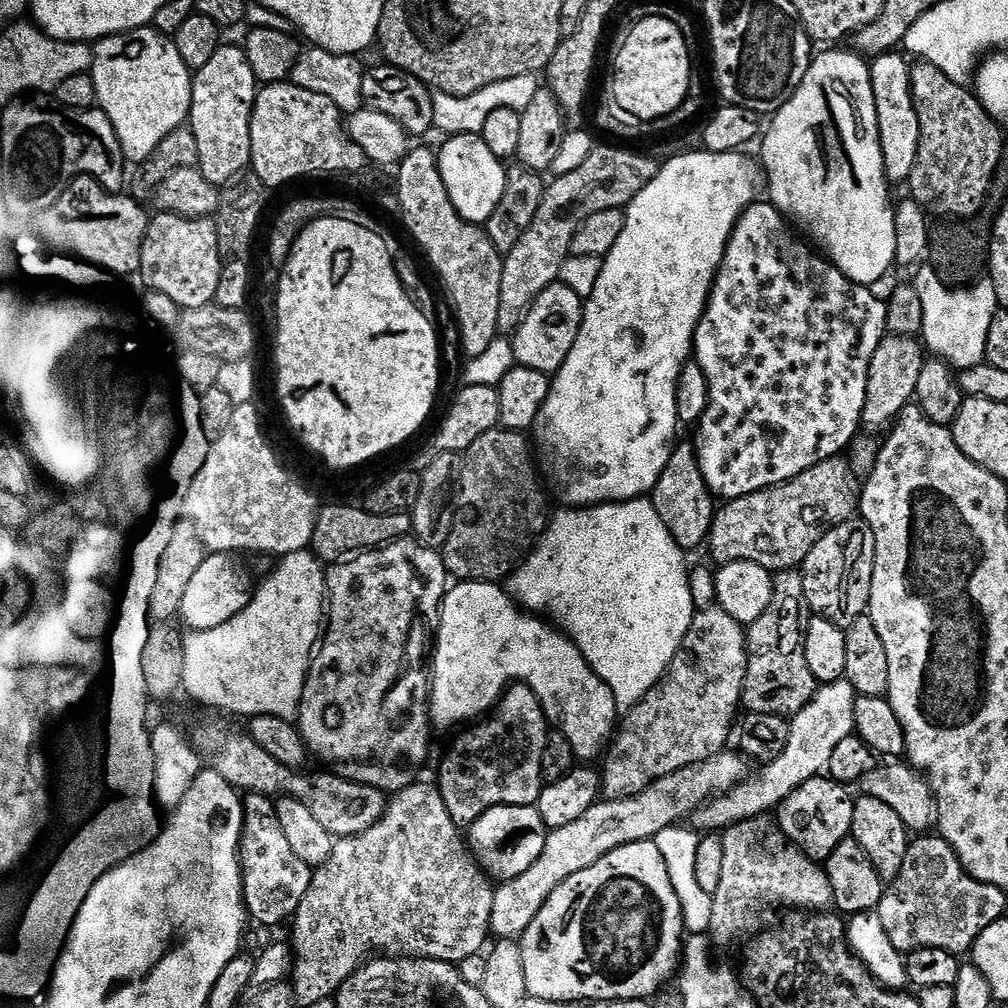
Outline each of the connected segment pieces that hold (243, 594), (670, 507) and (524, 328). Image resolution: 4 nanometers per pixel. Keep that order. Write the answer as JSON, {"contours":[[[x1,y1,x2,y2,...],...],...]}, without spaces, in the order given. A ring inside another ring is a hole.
{"contours":[[[219,551,205,557,182,600,179,617,191,631,222,626,222,623,228,622,246,608,255,592,256,580,253,580,250,566,246,562,247,555,242,552]],[[680,442,673,447,670,462,666,462,666,470,662,470,662,478,658,478,658,482,652,487,650,499,654,510,658,510,658,518,662,518,666,530,670,530,670,538,674,538,674,542,678,542,680,548,703,549,707,545,718,504,702,478,695,443]],[[559,282,546,286,528,308,520,328,511,337,512,352,516,355,515,363,521,368,555,374,562,362,566,362,566,354,574,350,574,342,583,321,584,300,574,294,570,286]]]}

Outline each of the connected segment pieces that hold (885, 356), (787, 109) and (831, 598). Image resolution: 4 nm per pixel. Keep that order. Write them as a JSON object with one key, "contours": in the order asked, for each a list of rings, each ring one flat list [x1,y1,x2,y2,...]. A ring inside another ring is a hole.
{"contours":[[[891,334,885,335,883,342,878,346,878,350,874,350,874,358,870,358,870,370,868,371,868,381,866,382,866,402,864,403,864,409,862,410,862,418,860,419,861,425,868,430,876,430,872,428,884,428,887,429,889,425,895,421,896,417,900,415,900,411,906,407,907,404,913,403,916,391,918,390,918,377,922,374,922,366,926,359,925,349,922,347,919,339,910,336,894,336]],[[824,50,824,53,813,59,812,65,806,70,806,78,802,78,802,86,792,95,784,105,771,117,772,125,767,125,763,133,764,145,760,148,759,159,762,161,762,172,766,177,766,192,770,195,770,203,778,209,801,233,808,232,807,239,853,284,876,286,876,283,887,274,896,264,896,251,894,250,894,199,888,193,890,182,884,173,882,162,882,146,878,138,878,110,874,106,874,90,870,82,870,64,865,57,855,51,832,52,836,50]],[[853,518,834,526,806,554,802,565,804,603,815,615,847,630,865,616,870,602,870,586,874,578,876,543,874,530,863,518]]]}

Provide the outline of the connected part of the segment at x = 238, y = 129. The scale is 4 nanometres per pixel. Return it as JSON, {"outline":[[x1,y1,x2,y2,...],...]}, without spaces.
{"outline":[[237,43,221,44,193,79,193,106,189,112,189,121,198,140,198,167,216,185,227,184,230,178,251,165,250,122,259,89,260,83,249,56]]}

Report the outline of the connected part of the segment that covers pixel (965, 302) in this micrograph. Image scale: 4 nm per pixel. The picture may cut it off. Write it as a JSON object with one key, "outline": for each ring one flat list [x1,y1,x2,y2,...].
{"outline":[[931,266,920,270,914,286,918,290,918,298,922,298,923,347,933,357,944,360,957,370,985,363,986,334,990,334,990,322,998,311,991,279,984,278,967,286,949,286,941,282]]}

